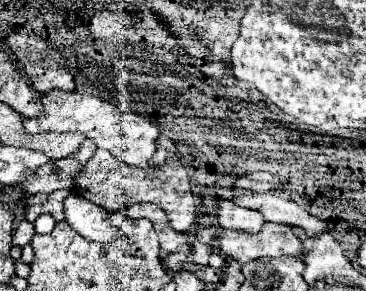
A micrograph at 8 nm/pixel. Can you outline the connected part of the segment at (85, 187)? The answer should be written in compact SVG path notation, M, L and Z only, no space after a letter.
M97 149L95 155L85 163L85 167L89 167L87 179L85 179L85 167L75 177L75 193L83 195L85 199L89 199L113 213L123 211L129 205L139 203L139 201L151 201L167 213L169 225L175 231L185 233L195 221L195 199L191 193L189 175L181 163L165 159L165 155L159 155L159 153L165 153L165 151L157 149L155 157L151 159L147 169L133 169L125 163L119 163L109 151Z

